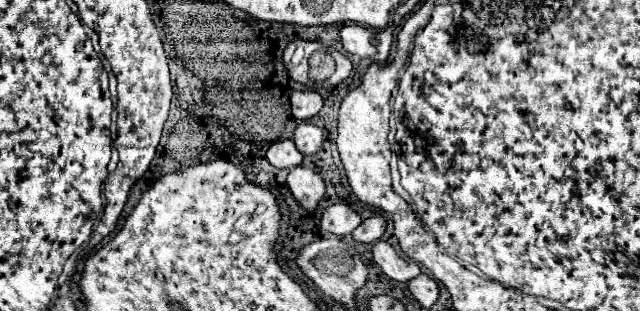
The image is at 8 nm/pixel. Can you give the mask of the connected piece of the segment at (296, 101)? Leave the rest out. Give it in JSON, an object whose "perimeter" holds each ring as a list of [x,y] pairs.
{"perimeter":[[[294,91],[290,95],[290,113],[300,121],[308,121],[322,109],[324,101],[316,91]]]}

